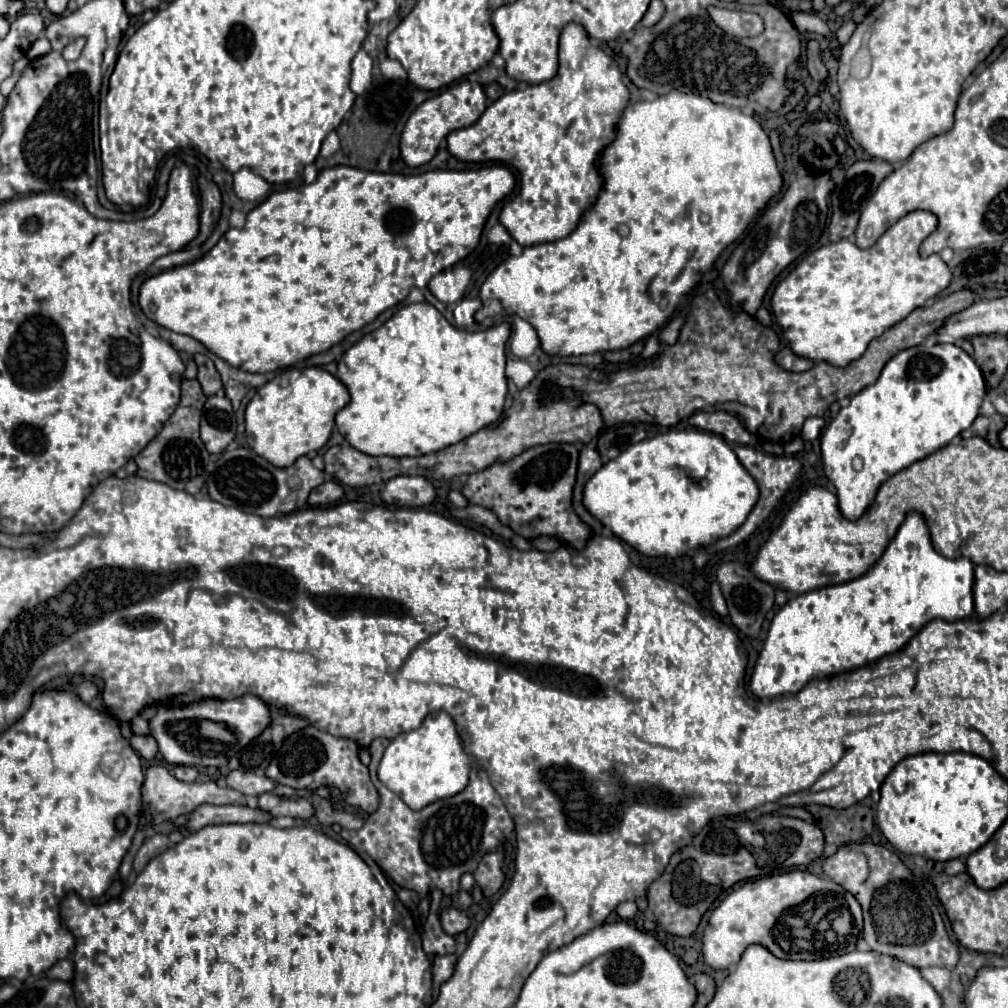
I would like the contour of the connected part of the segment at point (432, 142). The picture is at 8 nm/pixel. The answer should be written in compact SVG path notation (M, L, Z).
M460 80L458 84L448 86L438 96L428 98L412 112L412 116L408 118L402 130L400 152L404 162L408 166L422 166L430 162L432 156L436 154L438 144L448 136L448 132L474 124L482 116L484 110L486 110L486 94L478 82L470 82L470 80Z

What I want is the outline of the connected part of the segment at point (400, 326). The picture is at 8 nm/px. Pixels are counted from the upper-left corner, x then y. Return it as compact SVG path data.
M416 302L400 308L378 330L366 334L340 358L338 380L350 392L350 404L336 414L336 426L350 444L370 456L422 456L452 446L480 428L496 422L508 394L504 364L510 324L502 322L482 332L452 326L432 304Z

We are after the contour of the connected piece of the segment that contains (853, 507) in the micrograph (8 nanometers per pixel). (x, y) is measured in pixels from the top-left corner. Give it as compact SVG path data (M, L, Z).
M930 342L930 344L920 344L920 346L906 348L906 350L898 352L898 354L884 366L880 378L878 378L872 386L866 386L862 392L858 392L856 396L852 396L852 398L850 398L850 404L844 406L844 408L836 414L836 418L826 426L820 437L824 474L826 474L828 480L836 486L836 496L838 496L838 506L840 506L842 516L844 516L846 520L858 520L858 518L864 514L864 510L870 506L870 502L872 502L874 496L876 496L876 490L880 488L880 484L882 484L886 478L894 476L896 472L908 468L910 464L914 464L914 462L918 462L918 460L930 456L932 452L936 452L936 450L940 450L942 446L946 446L952 438L956 438L962 430L970 428L972 422L974 422L974 418L980 414L980 404L982 404L982 398L984 398L984 392L986 392L986 388L984 388L984 377L982 372L980 372L980 368L978 368L978 364L976 364L962 348L958 348L958 346L954 346L954 344L932 344L932 342Z

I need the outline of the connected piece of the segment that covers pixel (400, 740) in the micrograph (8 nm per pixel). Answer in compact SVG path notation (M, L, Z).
M432 712L424 718L422 726L398 734L390 740L378 764L378 778L392 792L398 792L408 808L424 808L434 800L450 798L462 792L468 784L470 756L462 750L462 740L456 732L454 720L446 712Z

